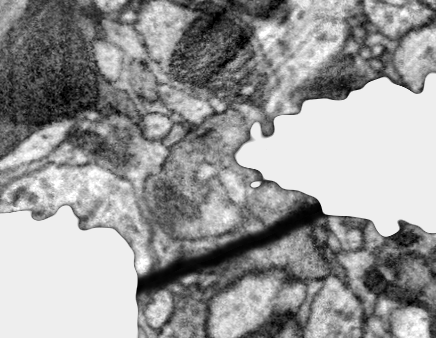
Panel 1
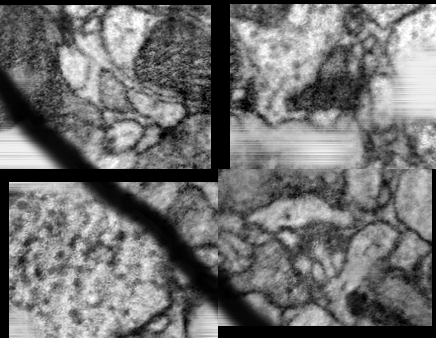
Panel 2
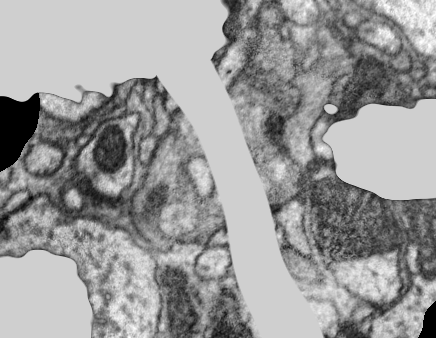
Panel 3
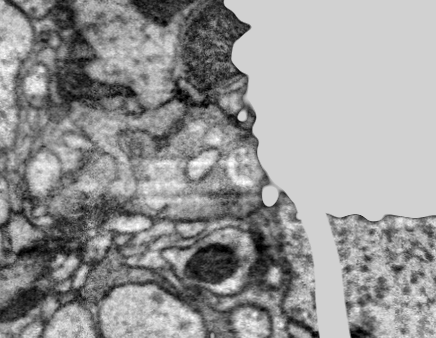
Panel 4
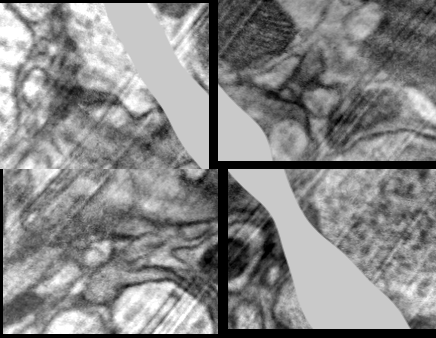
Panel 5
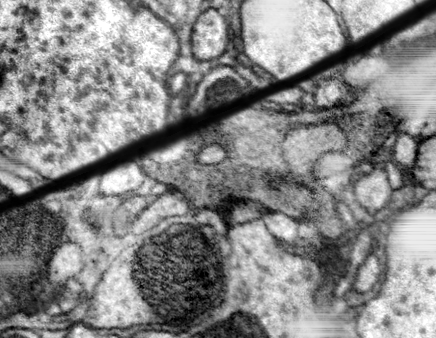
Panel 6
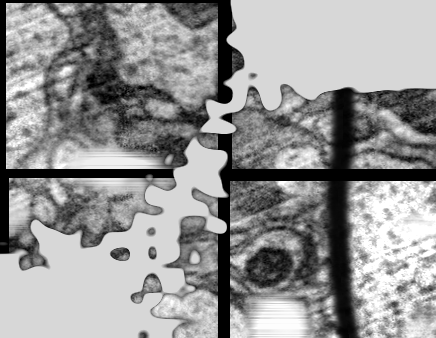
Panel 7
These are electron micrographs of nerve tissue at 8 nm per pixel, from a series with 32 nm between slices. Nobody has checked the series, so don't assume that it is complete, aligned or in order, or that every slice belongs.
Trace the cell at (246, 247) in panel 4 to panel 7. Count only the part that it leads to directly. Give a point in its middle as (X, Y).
(271, 261)

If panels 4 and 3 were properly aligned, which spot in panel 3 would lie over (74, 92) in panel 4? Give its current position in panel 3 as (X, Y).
(360, 68)

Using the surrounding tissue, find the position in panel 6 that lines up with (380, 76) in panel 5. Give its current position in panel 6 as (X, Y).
(57, 204)

